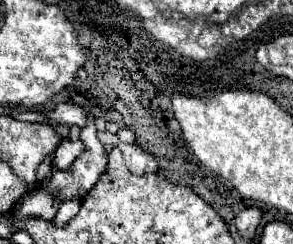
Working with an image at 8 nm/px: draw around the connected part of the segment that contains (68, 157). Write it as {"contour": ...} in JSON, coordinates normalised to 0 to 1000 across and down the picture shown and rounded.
{"contour":[[[208,578],[201,602],[188,611],[188,652],[181,652],[181,676],[195,693],[229,693],[263,643],[276,643],[290,619],[290,594],[283,578]]]}

